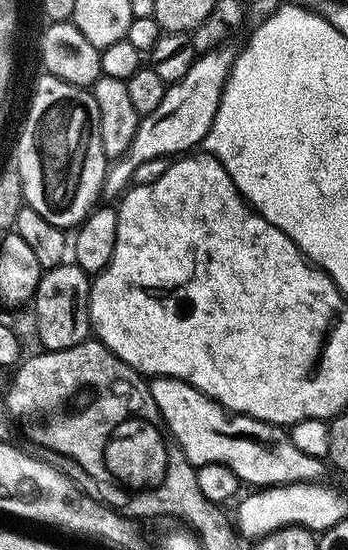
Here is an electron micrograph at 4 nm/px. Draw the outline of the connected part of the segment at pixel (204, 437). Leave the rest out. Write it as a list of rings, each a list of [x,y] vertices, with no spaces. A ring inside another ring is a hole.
[[[157,377],[149,380],[152,401],[156,401],[156,409],[166,422],[166,429],[174,436],[180,445],[180,449],[193,463],[195,468],[203,467],[209,463],[223,463],[236,473],[236,477],[243,484],[251,483],[254,489],[263,487],[280,487],[284,483],[317,483],[322,479],[323,460],[316,457],[308,457],[290,439],[290,432],[285,426],[277,423],[265,423],[254,419],[251,415],[236,415],[226,410],[221,403],[215,399],[209,399],[204,392],[188,385],[179,379],[159,379]]]

